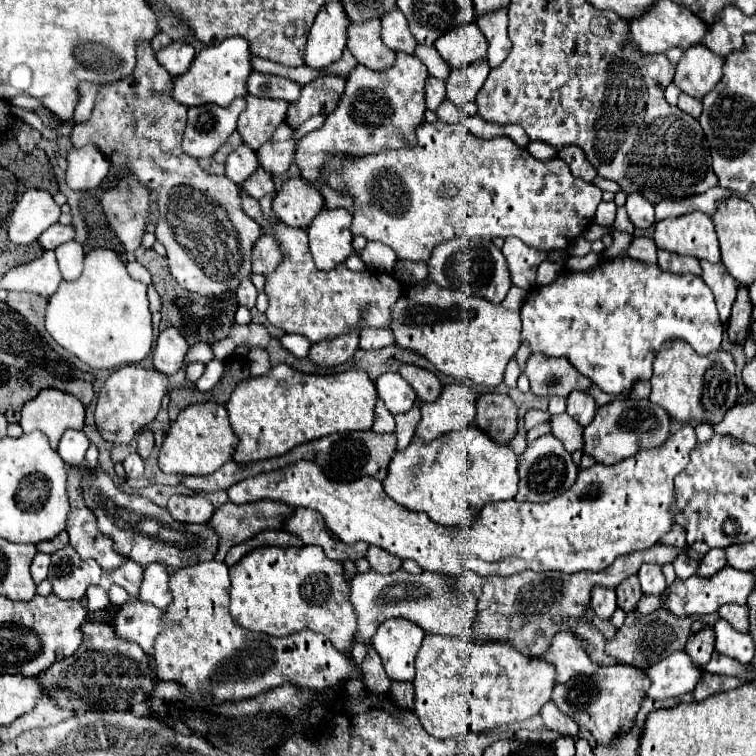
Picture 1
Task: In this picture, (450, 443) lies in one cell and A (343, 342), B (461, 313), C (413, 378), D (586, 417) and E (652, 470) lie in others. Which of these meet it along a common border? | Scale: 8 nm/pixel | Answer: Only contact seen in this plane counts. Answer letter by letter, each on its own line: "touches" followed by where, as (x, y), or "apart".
A: apart
B: apart
C: apart
D: apart
E: touches (435, 520)

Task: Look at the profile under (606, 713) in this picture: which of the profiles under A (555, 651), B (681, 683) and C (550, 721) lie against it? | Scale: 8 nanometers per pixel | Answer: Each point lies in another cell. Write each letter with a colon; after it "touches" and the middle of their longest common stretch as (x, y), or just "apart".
A: touches (578, 676)
B: touches (650, 682)
C: touches (566, 713)

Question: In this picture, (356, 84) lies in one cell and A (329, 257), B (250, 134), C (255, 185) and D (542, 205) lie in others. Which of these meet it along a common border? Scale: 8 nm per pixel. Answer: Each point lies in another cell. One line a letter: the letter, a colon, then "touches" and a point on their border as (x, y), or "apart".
A: touches (338, 208)
B: apart
C: apart
D: touches (363, 156)

